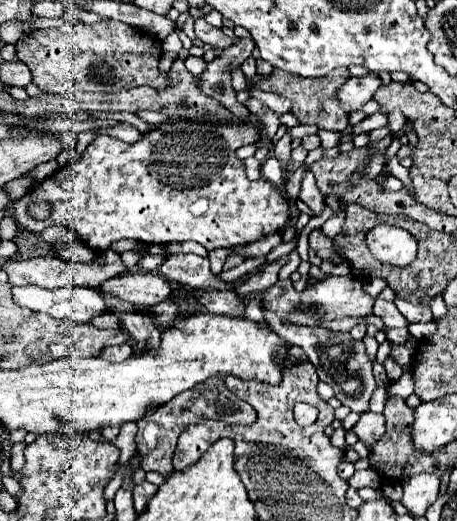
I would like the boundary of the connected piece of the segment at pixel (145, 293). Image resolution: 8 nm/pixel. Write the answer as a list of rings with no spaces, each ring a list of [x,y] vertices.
[[[137,272],[137,274],[121,274],[115,278],[109,278],[101,284],[101,290],[107,294],[113,294],[117,298],[123,298],[131,304],[143,304],[153,306],[169,298],[169,282],[151,272]]]

